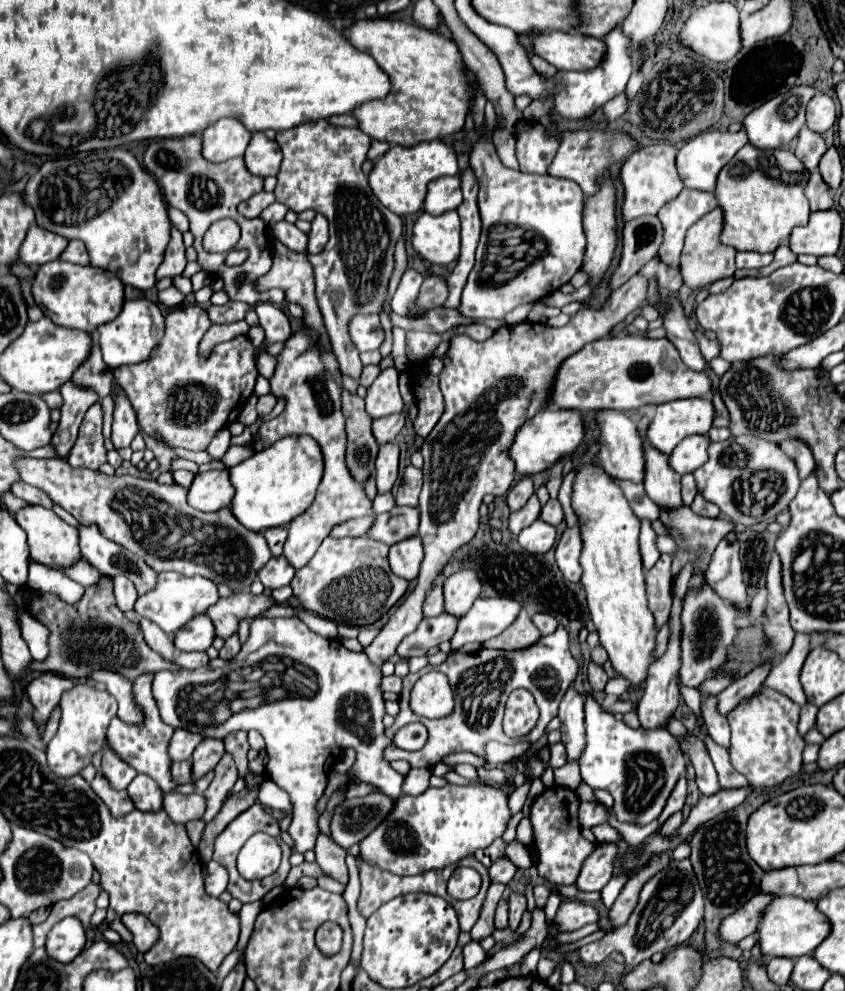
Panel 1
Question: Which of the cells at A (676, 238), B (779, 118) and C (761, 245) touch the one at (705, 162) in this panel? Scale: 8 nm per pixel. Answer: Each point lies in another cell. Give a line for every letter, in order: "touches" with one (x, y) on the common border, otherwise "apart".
A: touches (699, 190)
B: touches (746, 135)
C: touches (726, 164)

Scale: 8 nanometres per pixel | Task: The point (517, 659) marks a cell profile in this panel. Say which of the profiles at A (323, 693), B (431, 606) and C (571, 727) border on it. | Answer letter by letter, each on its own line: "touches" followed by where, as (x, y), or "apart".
A: touches (382, 754)
B: apart
C: touches (560, 700)

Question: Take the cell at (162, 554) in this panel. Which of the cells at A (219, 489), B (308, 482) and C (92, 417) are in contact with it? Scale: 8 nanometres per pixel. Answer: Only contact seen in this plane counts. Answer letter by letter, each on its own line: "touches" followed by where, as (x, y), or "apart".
A: touches (202, 510)
B: touches (241, 523)
C: touches (80, 467)

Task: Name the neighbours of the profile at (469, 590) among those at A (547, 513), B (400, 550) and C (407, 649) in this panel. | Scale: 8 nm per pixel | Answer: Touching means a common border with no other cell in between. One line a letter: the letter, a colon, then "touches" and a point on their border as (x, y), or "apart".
A: apart
B: apart
C: touches (451, 614)

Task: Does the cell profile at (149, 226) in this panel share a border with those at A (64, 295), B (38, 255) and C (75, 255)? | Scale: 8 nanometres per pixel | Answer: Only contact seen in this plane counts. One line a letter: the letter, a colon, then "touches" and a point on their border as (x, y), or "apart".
A: touches (109, 272)
B: touches (51, 231)
C: touches (85, 247)

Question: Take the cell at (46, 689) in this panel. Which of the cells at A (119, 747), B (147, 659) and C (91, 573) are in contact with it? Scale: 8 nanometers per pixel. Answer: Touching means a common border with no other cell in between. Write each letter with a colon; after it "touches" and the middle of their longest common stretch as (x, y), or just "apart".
A: apart
B: touches (59, 674)
C: apart

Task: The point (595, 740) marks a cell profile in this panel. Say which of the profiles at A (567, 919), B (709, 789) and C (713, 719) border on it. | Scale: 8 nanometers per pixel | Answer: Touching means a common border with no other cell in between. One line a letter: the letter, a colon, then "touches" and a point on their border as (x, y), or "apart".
A: apart
B: touches (682, 748)
C: apart

